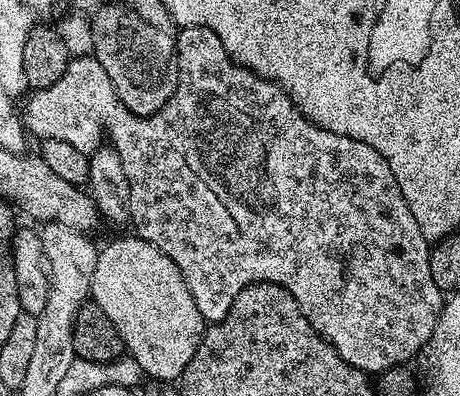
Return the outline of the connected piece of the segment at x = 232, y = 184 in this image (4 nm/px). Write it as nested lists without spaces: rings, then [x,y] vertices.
[[[186,24],[178,31],[178,83],[164,108],[147,118],[136,116],[124,108],[124,104],[116,96],[108,78],[108,72],[93,56],[87,58],[71,57],[68,68],[56,84],[43,90],[34,90],[27,100],[26,107],[21,107],[22,125],[38,140],[64,140],[72,144],[72,148],[80,148],[87,156],[94,153],[99,145],[98,133],[103,130],[107,134],[109,145],[120,156],[124,176],[128,176],[130,189],[130,222],[135,226],[138,237],[159,249],[183,274],[190,289],[200,316],[207,323],[219,322],[228,316],[228,308],[232,308],[232,300],[246,286],[253,282],[271,282],[282,286],[298,301],[304,316],[312,324],[312,328],[321,334],[334,351],[348,364],[365,370],[371,376],[381,375],[383,370],[391,370],[394,366],[409,363],[423,353],[426,342],[442,315],[444,291],[436,288],[436,280],[432,280],[432,264],[430,263],[431,243],[426,241],[424,232],[420,232],[420,224],[416,224],[416,216],[412,216],[412,208],[408,208],[408,200],[400,192],[400,184],[396,184],[396,176],[392,176],[392,168],[376,148],[364,144],[360,140],[352,140],[348,136],[340,136],[336,132],[328,132],[317,126],[313,120],[303,116],[298,105],[286,95],[286,91],[276,82],[254,74],[248,68],[231,62],[226,46],[220,44],[217,30],[209,30],[201,24]]]

